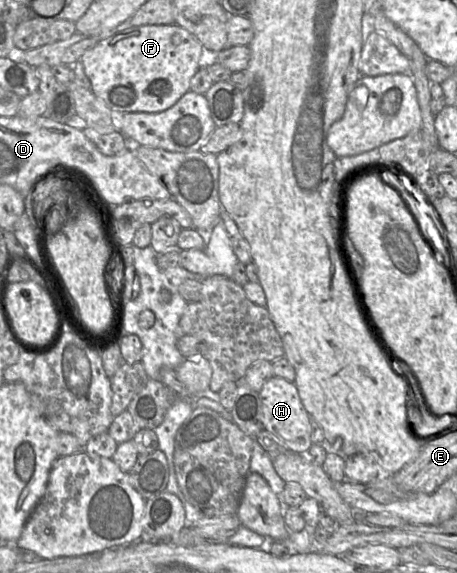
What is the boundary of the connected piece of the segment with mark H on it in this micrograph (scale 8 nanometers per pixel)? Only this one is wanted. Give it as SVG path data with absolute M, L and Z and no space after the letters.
M273 376L258 392L261 403L261 423L263 429L272 433L285 447L301 454L312 445L312 418L305 409L294 382Z

